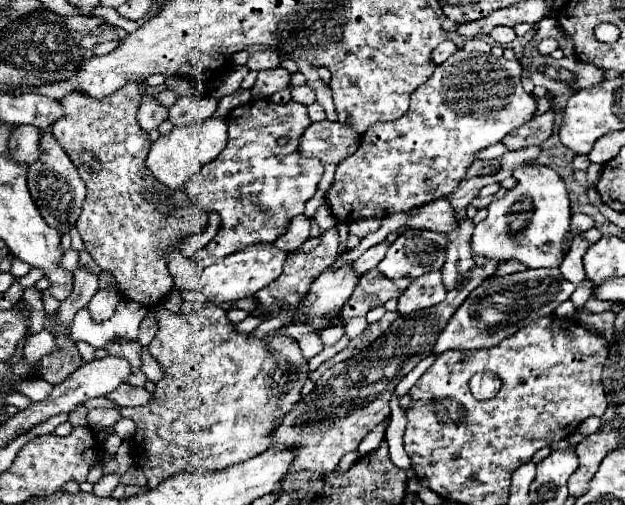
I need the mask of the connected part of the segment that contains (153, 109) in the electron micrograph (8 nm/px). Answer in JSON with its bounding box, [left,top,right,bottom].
[138,79,168,131]

